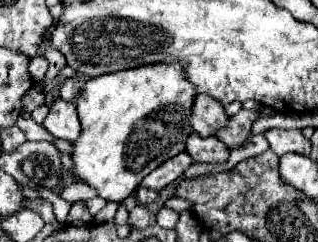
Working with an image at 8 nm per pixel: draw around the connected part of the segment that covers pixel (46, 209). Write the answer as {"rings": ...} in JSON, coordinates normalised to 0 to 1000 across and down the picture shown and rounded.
{"rings":[[[132,822],[91,826],[72,839],[75,860],[101,864],[116,876],[142,921],[176,913],[160,839]]]}

